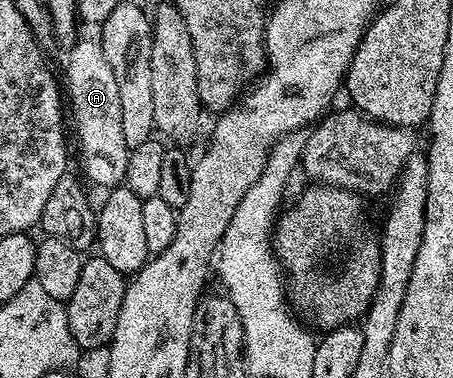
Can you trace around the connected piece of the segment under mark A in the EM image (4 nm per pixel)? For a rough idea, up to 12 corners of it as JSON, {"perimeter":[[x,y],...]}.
{"perimeter":[[97,37],[69,47],[64,88],[85,181],[113,188],[131,151]]}

